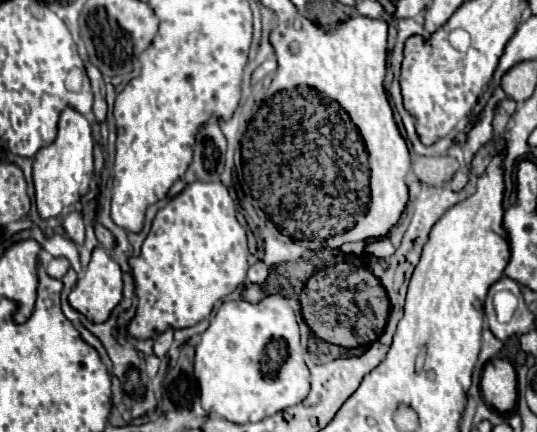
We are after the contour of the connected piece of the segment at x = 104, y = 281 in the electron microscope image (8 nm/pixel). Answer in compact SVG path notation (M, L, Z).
M95 248L85 274L69 294L69 304L91 322L105 322L119 304L121 290L119 264L103 248Z

